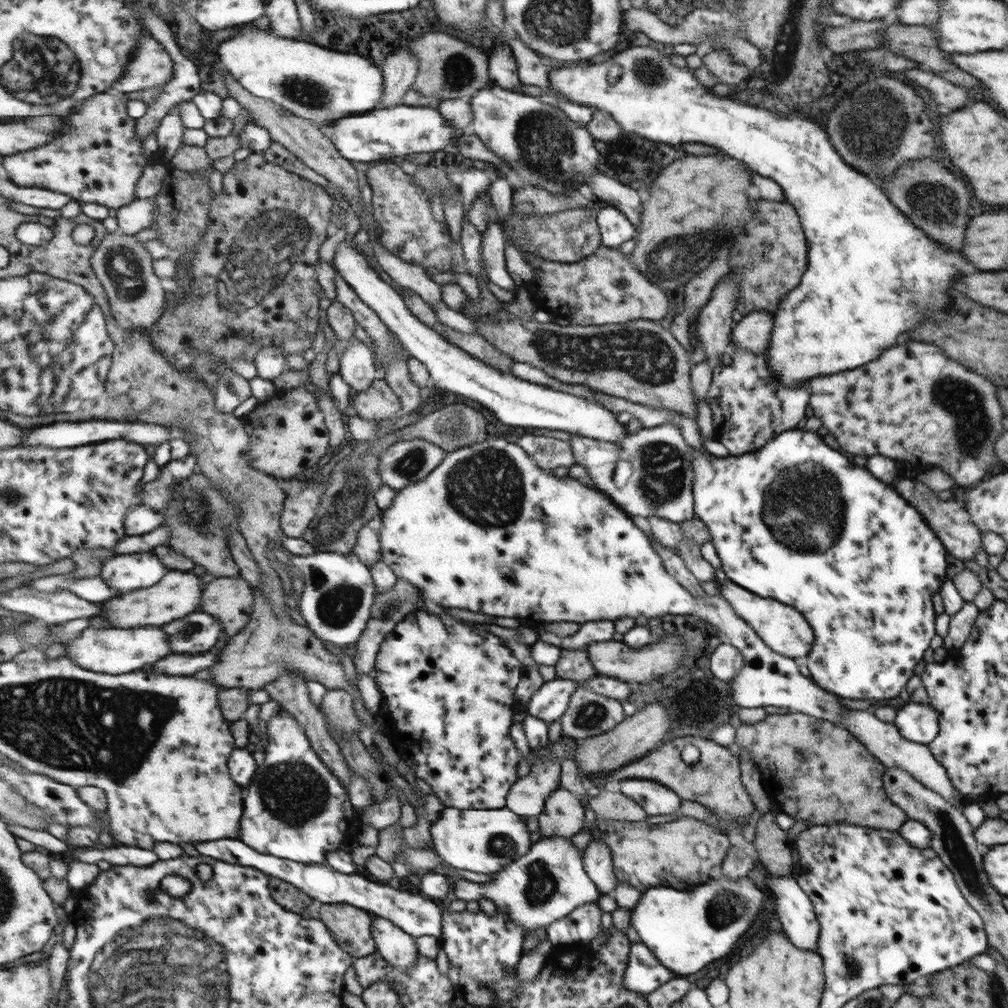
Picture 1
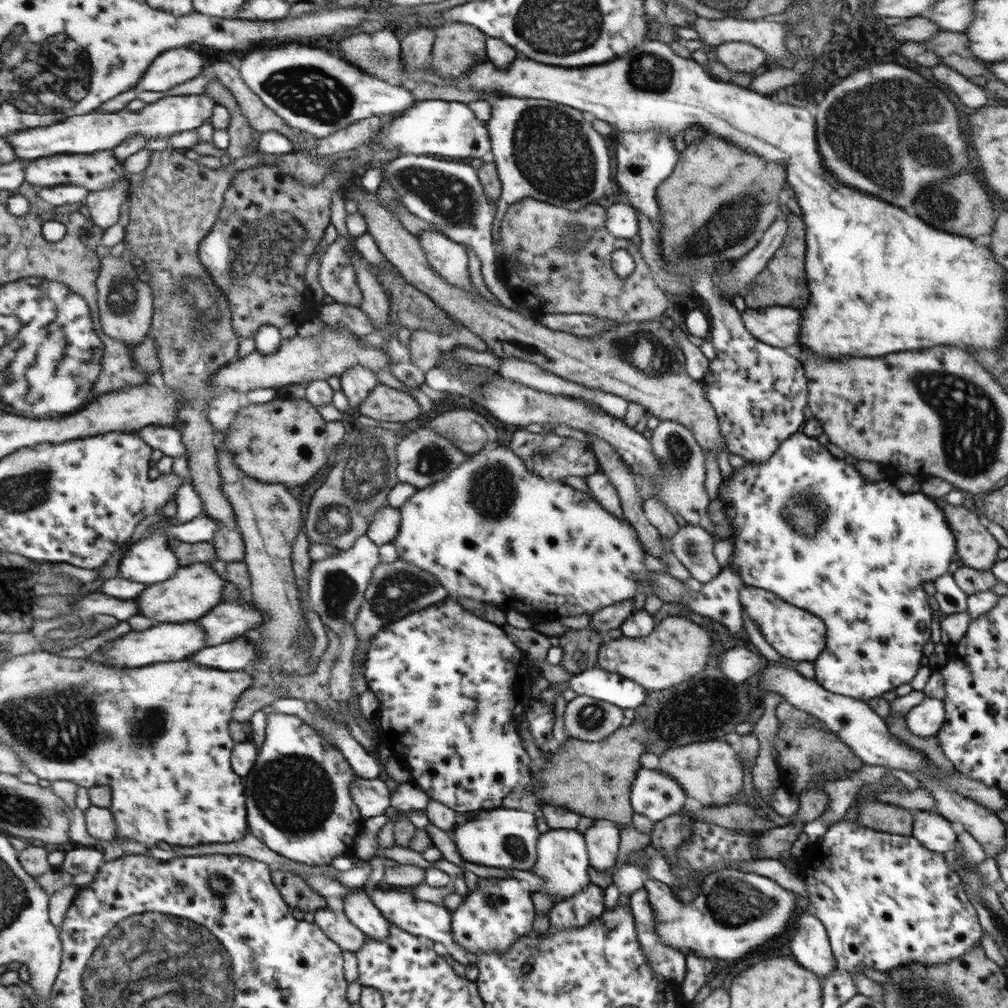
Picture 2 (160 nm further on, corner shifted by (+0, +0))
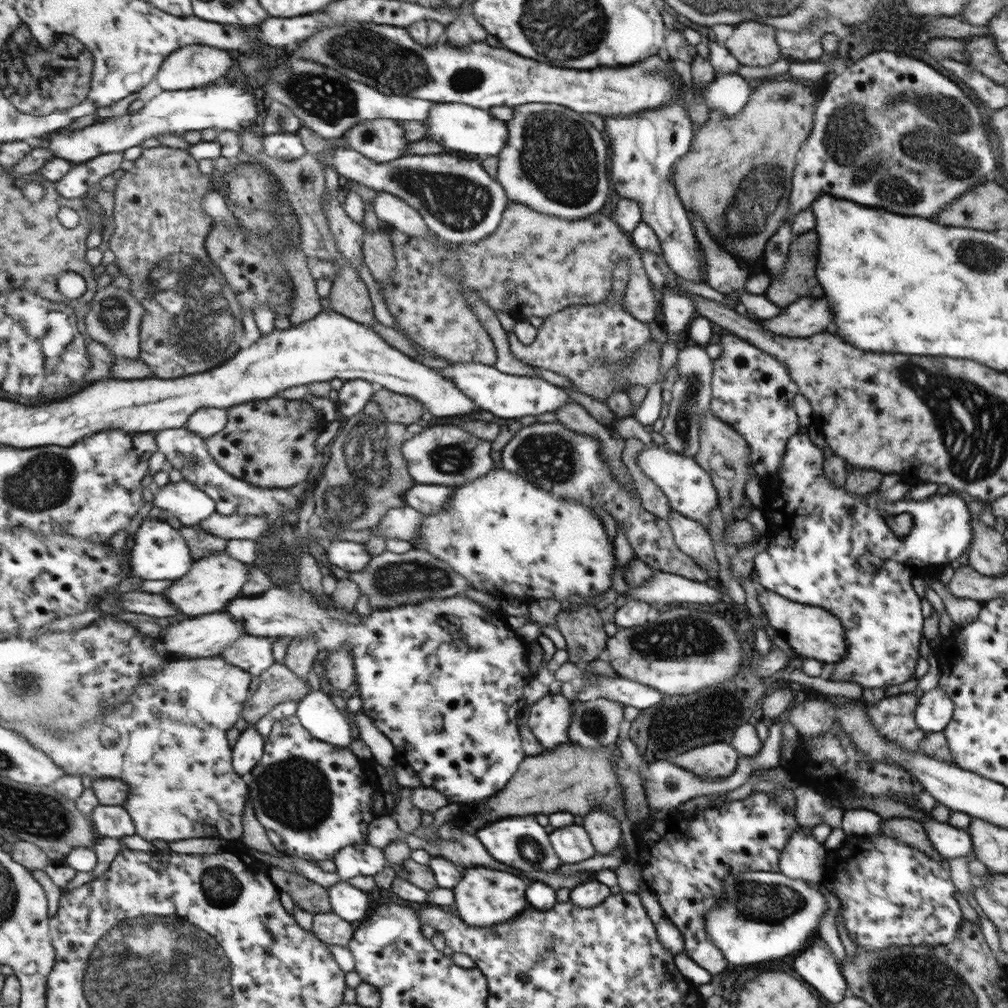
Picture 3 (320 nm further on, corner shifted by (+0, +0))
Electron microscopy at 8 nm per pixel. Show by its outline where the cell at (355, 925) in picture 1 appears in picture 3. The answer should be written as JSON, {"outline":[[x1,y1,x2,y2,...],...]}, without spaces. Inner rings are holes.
{"outline":[[331,912,314,916,311,929,323,942,348,946,356,931,356,925]]}

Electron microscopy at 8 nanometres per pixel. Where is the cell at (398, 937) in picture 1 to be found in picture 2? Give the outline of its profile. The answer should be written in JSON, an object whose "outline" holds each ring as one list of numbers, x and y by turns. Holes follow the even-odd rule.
{"outline":[[363,889,351,891,340,901,338,907,342,908,345,915,349,917,349,920,351,920,357,928,360,928,365,934,367,934,367,936,376,938,377,940,387,940,387,937,390,935,390,922,382,914,381,910,377,908,373,899]]}

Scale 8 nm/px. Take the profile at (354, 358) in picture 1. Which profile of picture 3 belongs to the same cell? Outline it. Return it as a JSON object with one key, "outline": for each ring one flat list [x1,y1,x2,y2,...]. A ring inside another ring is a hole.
{"outline":[[363,379,344,381,337,400,338,409,345,417,352,419,373,400,377,389,372,382]]}

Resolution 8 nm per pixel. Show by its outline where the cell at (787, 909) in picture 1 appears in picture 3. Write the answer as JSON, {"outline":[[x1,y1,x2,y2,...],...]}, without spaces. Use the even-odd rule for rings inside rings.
{"outline":[[821,938,800,951,793,962,793,970,822,996,828,1006,844,998,846,981,841,966,821,945]]}

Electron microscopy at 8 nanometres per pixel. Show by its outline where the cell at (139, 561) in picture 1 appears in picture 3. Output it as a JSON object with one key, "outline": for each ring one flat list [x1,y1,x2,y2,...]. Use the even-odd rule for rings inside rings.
{"outline":[[158,519,144,520,134,536,134,545,130,551,130,564,135,575,143,580,182,579,194,563,190,544,180,529,173,528,169,522]]}

